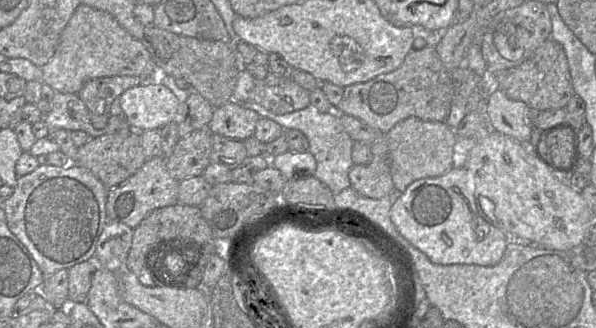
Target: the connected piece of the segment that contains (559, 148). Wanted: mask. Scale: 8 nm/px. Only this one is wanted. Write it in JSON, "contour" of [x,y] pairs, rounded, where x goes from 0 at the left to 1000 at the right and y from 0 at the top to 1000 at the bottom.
{"contour":[[[950,390],[913,396],[899,451],[908,482],[936,506],[956,509],[968,482],[965,409]]]}

